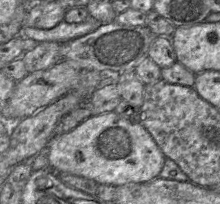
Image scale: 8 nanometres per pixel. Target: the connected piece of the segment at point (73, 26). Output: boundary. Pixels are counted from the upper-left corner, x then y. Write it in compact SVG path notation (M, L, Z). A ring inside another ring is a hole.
M88 17L81 23L67 23L65 20L63 20L55 27L50 29L39 29L24 26L21 29L19 36L33 39L38 43L65 43L95 31L101 24L101 22L91 17Z

